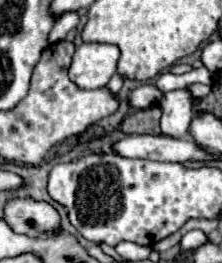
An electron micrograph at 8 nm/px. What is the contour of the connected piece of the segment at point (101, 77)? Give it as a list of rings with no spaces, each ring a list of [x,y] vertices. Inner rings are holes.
[[[82,44],[72,56],[68,76],[82,90],[102,88],[116,72],[118,56],[120,52],[112,44]]]

